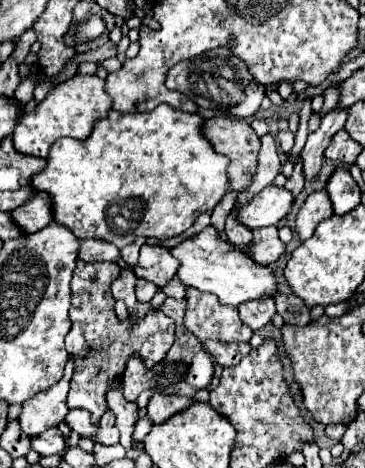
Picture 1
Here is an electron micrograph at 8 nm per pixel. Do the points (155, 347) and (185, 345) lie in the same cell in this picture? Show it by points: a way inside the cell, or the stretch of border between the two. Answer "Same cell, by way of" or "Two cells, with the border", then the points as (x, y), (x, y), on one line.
Two cells, with the border (152, 367), (154, 364), (160, 362), (160, 360), (163, 360), (166, 357), (168, 350), (172, 347), (172, 344), (175, 340), (175, 327)

